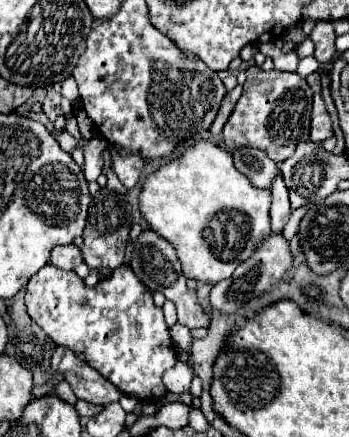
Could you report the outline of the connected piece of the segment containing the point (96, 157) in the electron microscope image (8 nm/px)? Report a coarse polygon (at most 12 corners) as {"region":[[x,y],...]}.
{"region":[[96,135],[84,149],[84,177],[88,183],[102,173],[106,141]]}

